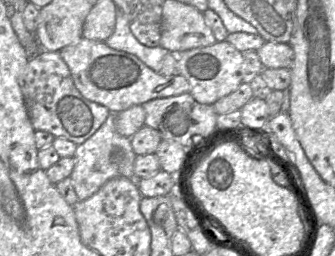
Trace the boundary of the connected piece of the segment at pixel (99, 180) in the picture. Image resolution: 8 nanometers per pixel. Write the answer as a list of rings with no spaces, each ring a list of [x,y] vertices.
[[[110,112],[102,126],[84,143],[77,145],[74,154],[74,168],[70,175],[79,201],[95,194],[108,180],[115,177],[134,178],[136,158],[130,138],[120,135],[115,128],[115,114]]]

